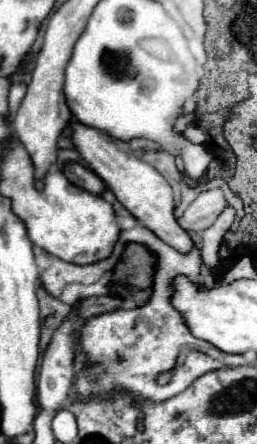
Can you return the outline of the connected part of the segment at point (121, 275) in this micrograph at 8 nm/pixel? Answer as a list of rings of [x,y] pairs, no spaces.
[[[138,243],[126,245],[122,261],[114,269],[114,279],[110,289],[122,299],[134,299],[136,305],[146,305],[152,295],[156,255]]]

